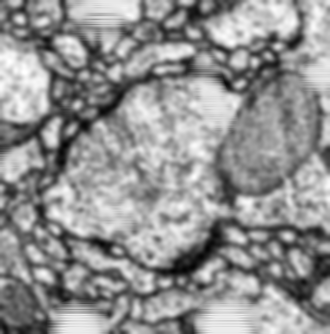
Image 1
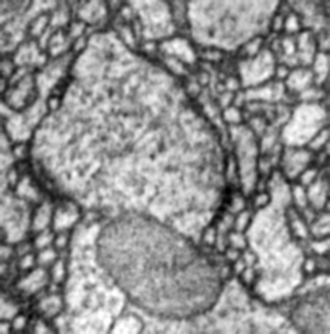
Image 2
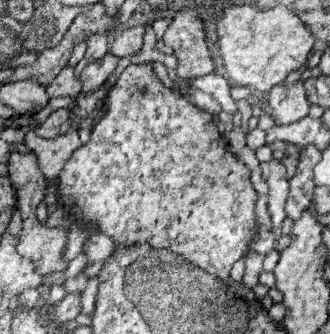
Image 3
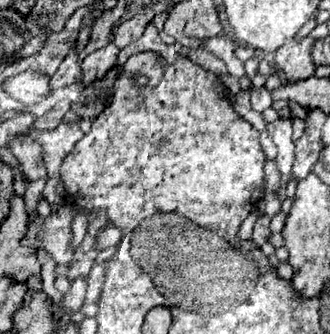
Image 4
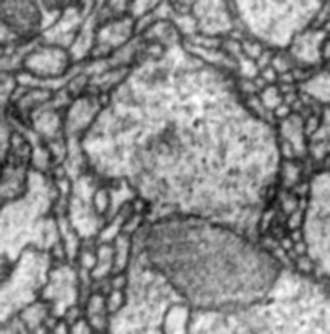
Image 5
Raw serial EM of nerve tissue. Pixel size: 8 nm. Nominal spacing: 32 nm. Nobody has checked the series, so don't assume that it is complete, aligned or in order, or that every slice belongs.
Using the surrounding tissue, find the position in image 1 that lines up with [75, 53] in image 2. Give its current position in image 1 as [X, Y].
[65, 231]

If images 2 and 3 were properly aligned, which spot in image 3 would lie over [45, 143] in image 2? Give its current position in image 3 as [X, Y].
[74, 174]

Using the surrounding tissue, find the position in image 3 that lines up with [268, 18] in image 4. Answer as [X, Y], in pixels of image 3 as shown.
[263, 58]

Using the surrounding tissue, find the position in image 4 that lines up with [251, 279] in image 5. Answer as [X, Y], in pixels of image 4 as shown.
[232, 282]

